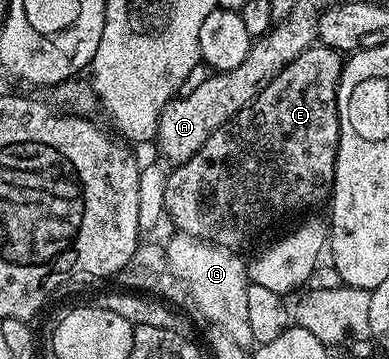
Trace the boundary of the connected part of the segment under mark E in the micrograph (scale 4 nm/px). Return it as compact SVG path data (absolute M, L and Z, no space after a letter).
M313 45L309 49L305 49L299 56L289 65L285 65L266 85L259 91L259 96L253 101L249 101L249 105L245 105L245 109L241 109L227 122L221 125L221 129L217 129L209 137L209 141L205 141L205 145L201 145L201 149L197 149L197 153L193 153L193 157L189 157L186 163L178 164L168 174L165 183L165 215L175 226L176 232L192 235L198 239L204 239L207 243L216 243L218 247L230 247L232 249L243 249L243 246L251 239L251 234L259 227L262 219L267 219L271 215L271 211L303 211L306 207L315 207L318 203L326 204L331 194L331 186L335 180L335 162L337 161L337 145L339 144L339 114L337 113L337 89L339 88L339 78L343 72L345 59L340 52L333 50L331 47L322 45Z

